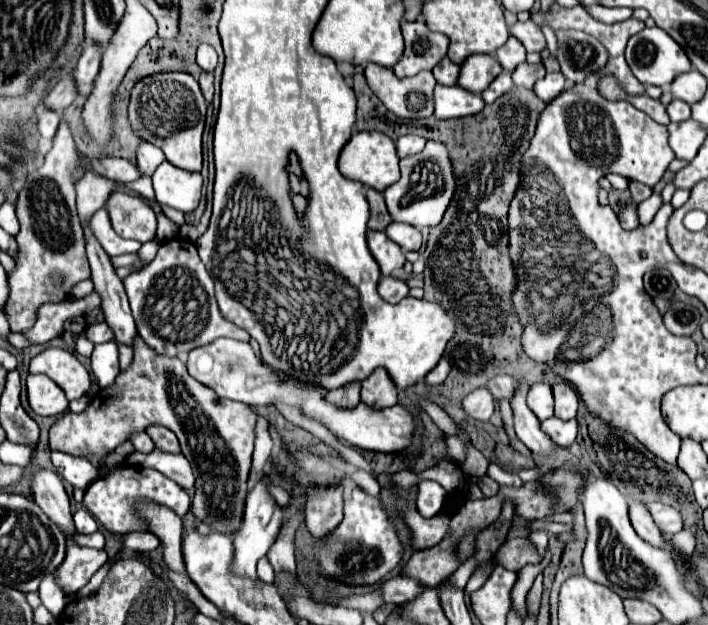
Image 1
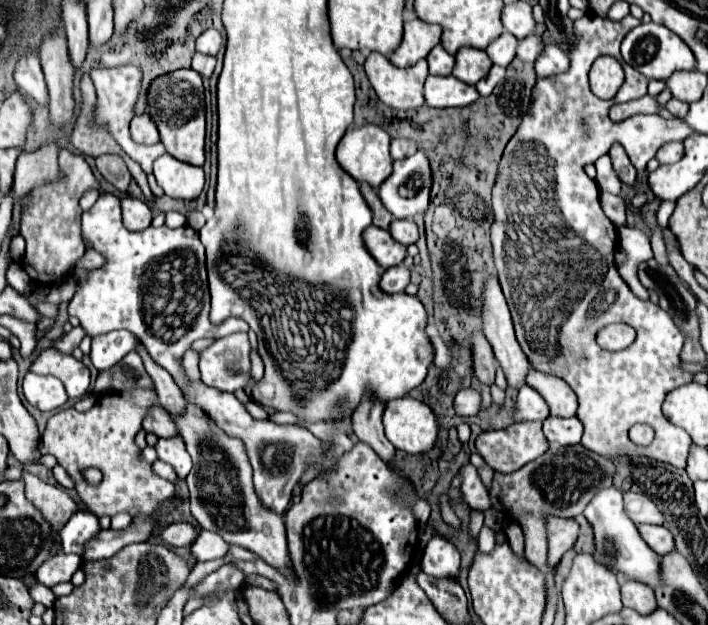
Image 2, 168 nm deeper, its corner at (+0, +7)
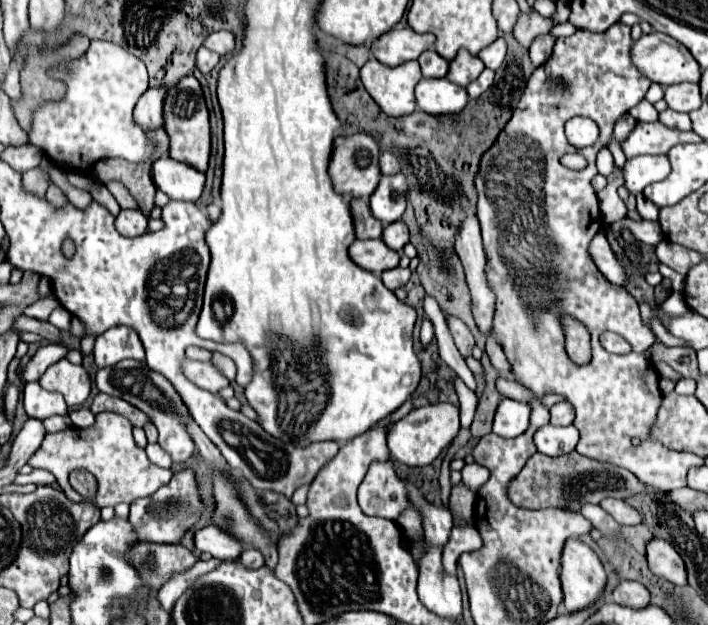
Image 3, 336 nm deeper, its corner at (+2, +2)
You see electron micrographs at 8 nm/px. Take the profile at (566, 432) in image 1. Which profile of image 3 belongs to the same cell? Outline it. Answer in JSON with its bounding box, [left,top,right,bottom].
[534,425,578,457]

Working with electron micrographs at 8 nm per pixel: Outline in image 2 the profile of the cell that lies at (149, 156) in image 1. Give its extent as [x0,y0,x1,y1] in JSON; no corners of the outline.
[130,114,160,144]

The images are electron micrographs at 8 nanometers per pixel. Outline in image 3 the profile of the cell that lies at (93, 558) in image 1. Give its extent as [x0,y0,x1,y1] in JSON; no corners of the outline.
[130,471,202,543]

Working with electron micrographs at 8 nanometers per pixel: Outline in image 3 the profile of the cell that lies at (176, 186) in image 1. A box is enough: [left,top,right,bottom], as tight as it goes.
[152,157,204,201]

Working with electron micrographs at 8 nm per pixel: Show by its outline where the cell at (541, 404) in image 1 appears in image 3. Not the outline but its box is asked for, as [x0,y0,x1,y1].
[494,399,530,437]

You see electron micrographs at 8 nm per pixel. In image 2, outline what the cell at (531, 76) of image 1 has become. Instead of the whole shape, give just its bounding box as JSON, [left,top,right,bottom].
[518,34,544,62]

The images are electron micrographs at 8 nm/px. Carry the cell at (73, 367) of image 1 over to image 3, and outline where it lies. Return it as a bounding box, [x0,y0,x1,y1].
[40,359,90,407]

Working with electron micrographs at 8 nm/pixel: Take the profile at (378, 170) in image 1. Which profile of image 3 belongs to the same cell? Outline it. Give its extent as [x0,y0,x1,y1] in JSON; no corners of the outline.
[328,133,382,197]

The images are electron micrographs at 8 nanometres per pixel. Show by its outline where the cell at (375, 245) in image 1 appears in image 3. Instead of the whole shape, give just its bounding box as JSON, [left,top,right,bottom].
[348,239,400,273]

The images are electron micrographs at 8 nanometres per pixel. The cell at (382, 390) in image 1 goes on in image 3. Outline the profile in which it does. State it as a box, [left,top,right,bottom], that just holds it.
[358,461,410,519]

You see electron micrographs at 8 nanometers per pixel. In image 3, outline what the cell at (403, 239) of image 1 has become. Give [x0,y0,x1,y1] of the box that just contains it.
[382,221,410,251]

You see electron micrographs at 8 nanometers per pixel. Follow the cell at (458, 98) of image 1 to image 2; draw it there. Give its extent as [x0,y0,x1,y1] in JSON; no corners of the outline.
[424,76,478,108]

